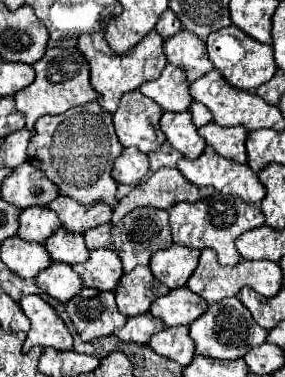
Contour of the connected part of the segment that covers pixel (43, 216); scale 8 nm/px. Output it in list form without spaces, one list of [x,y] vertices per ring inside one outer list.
[[[30,206],[30,208],[24,208],[20,214],[18,236],[22,236],[28,242],[42,244],[60,226],[62,226],[62,222],[54,210],[50,210],[48,206]]]

